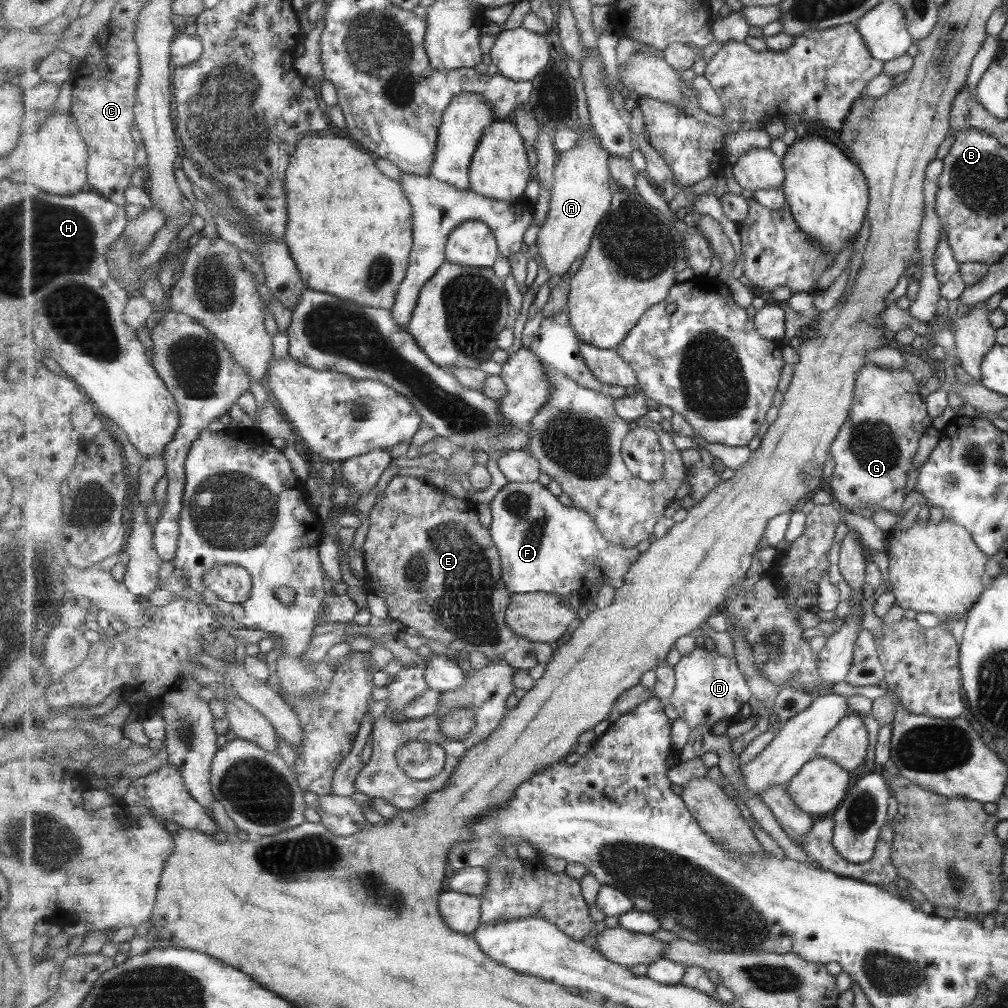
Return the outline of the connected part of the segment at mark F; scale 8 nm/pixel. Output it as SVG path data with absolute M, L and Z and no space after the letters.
M539 482L507 483L489 504L493 516L490 532L502 558L504 581L513 594L555 593L571 606L578 607L602 586L609 585L615 590L621 588L631 564L637 562L642 553L638 548L629 549L609 544L587 511L575 506L564 506L557 496L553 496Z

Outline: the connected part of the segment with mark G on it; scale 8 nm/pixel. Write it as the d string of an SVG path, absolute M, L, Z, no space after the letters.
M865 363L857 372L854 382L854 398L847 420L839 428L839 434L830 446L833 473L829 477L829 490L834 503L850 511L857 506L877 506L883 510L897 512L903 504L907 472L911 470L911 458L917 450L917 440L929 426L929 416L925 414L923 398L917 396L914 375L906 370L886 371Z

